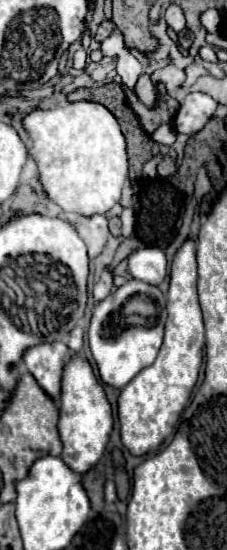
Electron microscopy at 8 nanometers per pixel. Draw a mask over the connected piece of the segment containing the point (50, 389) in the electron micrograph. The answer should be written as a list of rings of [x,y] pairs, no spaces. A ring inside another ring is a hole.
[[[61,341],[29,347],[29,351],[25,351],[23,355],[23,363],[27,371],[57,401],[61,393],[61,371],[67,357],[69,357],[69,347]]]

